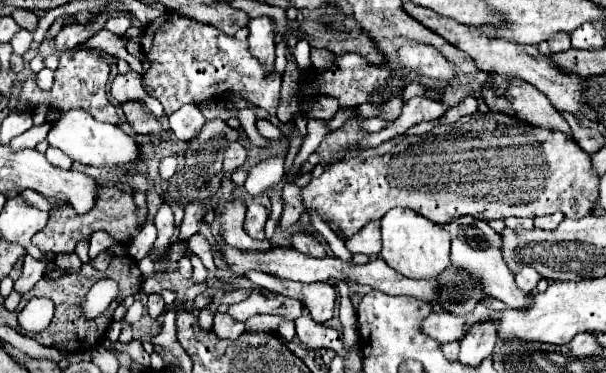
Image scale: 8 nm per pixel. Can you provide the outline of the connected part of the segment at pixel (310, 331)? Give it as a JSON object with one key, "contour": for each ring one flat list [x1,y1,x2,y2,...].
{"contour":[[302,314,300,318,296,318,294,324,296,324,296,336,300,338,300,342,304,346,308,346,308,348,332,348,340,356,344,354,340,332,336,332,320,322,312,322,312,318,308,318,308,314]]}

